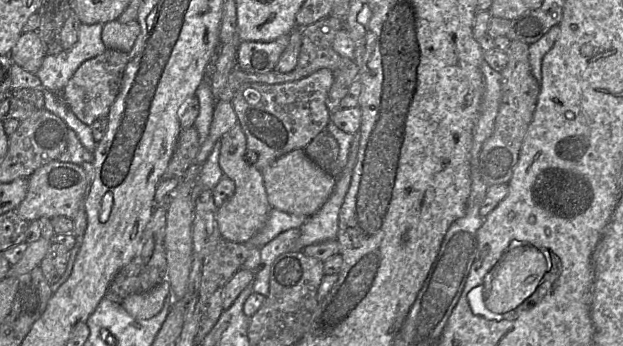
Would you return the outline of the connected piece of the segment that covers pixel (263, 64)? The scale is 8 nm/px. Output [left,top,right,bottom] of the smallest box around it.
[236,35,289,74]

